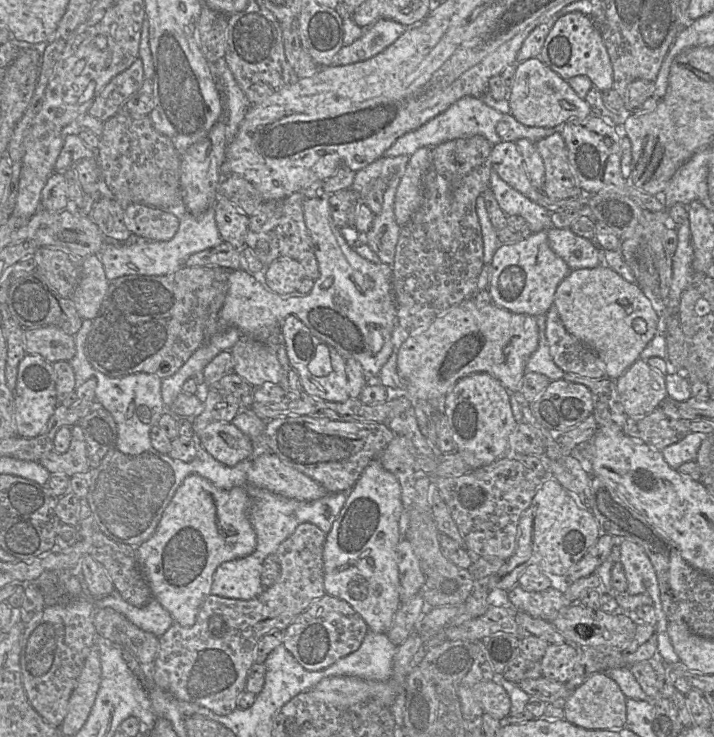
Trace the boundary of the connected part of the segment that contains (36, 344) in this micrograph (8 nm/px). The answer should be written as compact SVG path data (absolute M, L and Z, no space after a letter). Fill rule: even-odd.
M54 326L25 330L26 352L39 355L53 364L57 361L68 361L76 353L74 336L66 334Z

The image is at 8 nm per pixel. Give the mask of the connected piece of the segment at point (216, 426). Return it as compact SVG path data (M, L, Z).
M211 422L196 435L203 448L226 466L235 466L253 454L252 441L232 422Z

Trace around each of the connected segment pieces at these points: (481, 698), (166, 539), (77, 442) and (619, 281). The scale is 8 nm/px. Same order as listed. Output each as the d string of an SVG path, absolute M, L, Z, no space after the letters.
M479 682L473 687L473 695L483 712L500 721L510 714L510 698L505 689L494 683Z
M191 474L177 488L151 537L136 547L134 558L149 583L152 596L170 613L174 623L183 627L192 626L203 602L211 594L217 567L254 551L256 535L248 519L248 505L245 485L225 490L198 474Z
M79 424L71 427L71 442L65 453L51 451L38 461L51 474L87 475L91 468L88 463L85 436Z
M607 266L571 270L558 285L553 304L568 333L596 352L604 363L606 377L614 381L640 359L641 352L657 332L660 317L638 285L627 282Z

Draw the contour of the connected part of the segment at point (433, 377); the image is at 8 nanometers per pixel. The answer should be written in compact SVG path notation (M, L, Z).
M465 299L403 342L397 353L397 388L406 390L412 402L427 400L436 411L443 412L443 397L459 379L472 373L487 373L496 378L509 394L513 394L523 412L522 421L529 424L543 441L546 457L555 461L569 452L558 445L555 440L557 434L551 433L536 420L530 403L520 392L526 363L538 345L535 316L513 313L492 302L478 305L473 299Z

